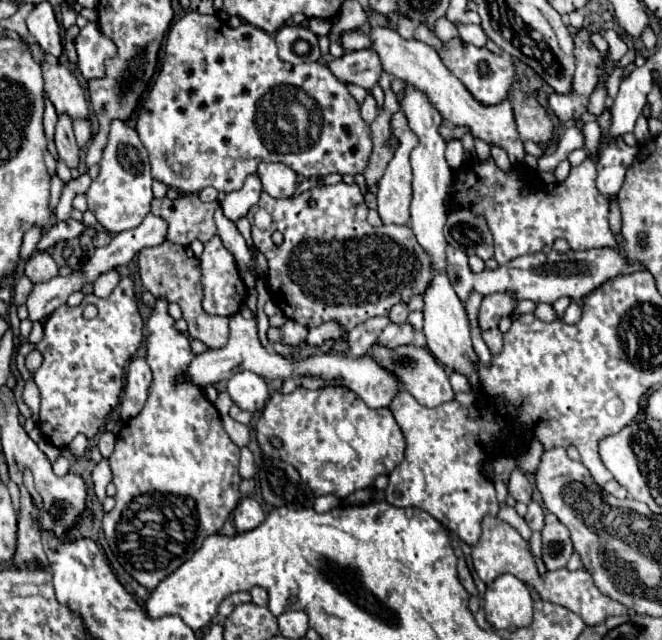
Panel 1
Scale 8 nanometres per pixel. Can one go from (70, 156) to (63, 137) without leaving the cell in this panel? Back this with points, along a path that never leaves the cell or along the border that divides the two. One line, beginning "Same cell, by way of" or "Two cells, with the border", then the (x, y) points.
Same cell, by way of (69, 147)

